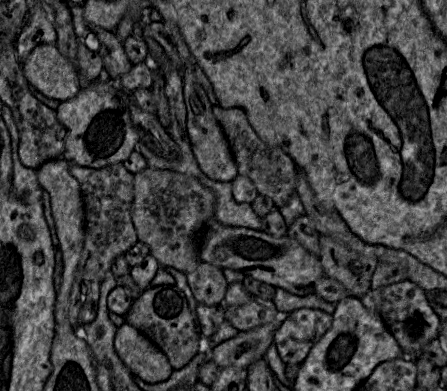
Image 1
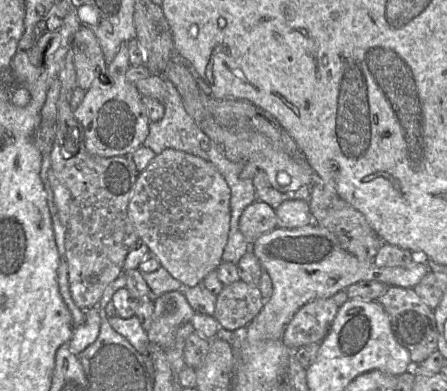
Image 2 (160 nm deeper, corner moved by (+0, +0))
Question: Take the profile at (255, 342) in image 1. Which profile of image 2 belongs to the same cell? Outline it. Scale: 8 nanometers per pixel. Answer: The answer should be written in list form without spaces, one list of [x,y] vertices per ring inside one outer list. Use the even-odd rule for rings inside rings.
[[[315,223],[294,228],[274,230],[263,234],[250,250],[258,258],[273,284],[273,294],[259,314],[250,322],[248,337],[282,339],[290,320],[304,304],[319,298],[330,298],[359,281],[378,281],[387,286],[414,288],[430,270],[423,257],[412,253],[412,263],[406,267],[377,267],[373,261],[360,261],[341,248],[334,234]]]

